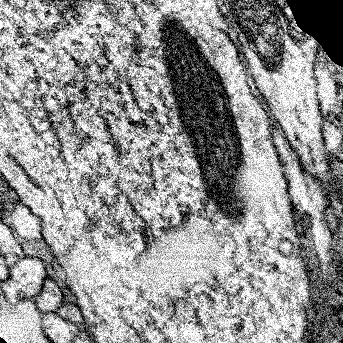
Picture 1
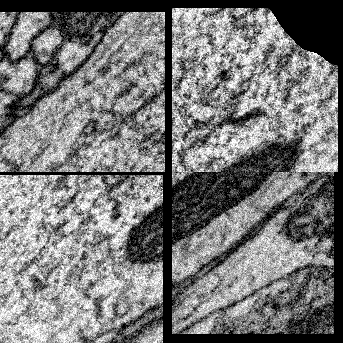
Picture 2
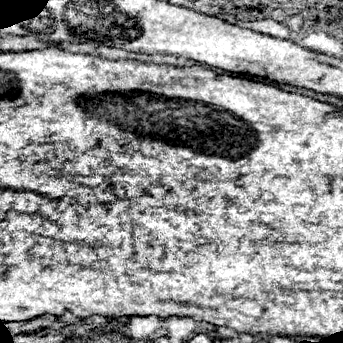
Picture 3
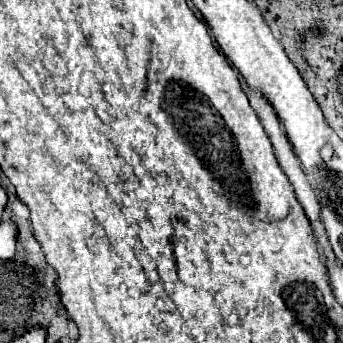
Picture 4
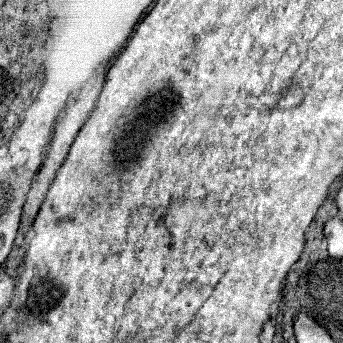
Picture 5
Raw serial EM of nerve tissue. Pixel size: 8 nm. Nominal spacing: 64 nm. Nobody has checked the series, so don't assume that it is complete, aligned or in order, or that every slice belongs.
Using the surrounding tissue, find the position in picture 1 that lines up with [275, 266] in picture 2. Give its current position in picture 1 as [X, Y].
[303, 93]

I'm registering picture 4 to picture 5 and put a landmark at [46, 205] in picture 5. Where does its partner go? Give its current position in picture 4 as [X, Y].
[296, 205]

